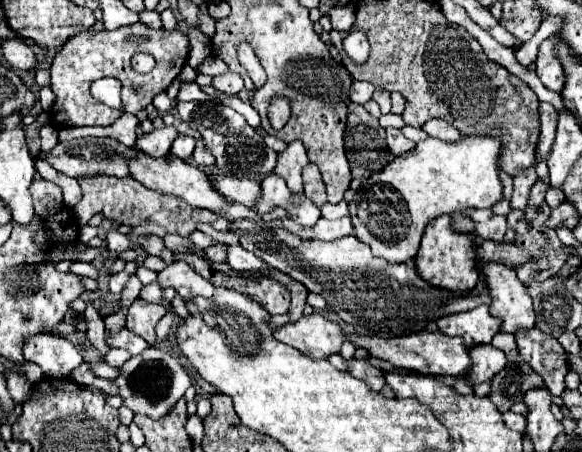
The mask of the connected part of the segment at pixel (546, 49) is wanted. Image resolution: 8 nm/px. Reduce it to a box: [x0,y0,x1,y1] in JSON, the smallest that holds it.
[537,39,563,93]

